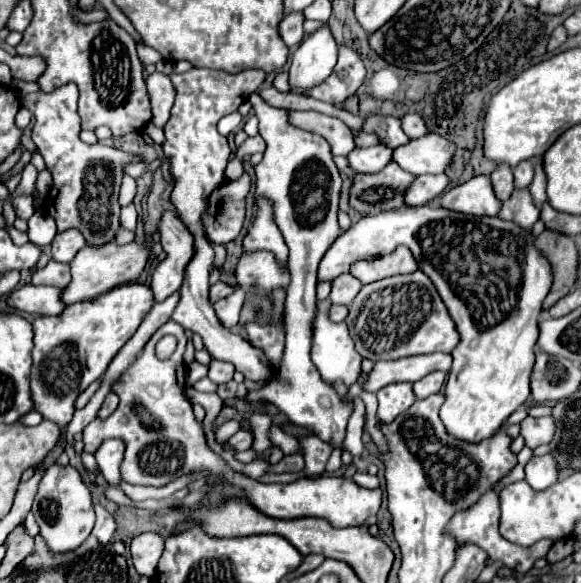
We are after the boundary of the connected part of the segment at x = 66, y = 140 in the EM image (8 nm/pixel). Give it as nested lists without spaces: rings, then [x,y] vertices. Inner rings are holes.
[[[65,84],[55,92],[35,92],[21,96],[21,104],[33,112],[35,128],[33,140],[45,158],[47,168],[53,174],[53,190],[49,192],[43,210],[55,218],[57,230],[67,228],[83,230],[87,244],[99,246],[113,242],[119,230],[119,188],[125,164],[137,164],[143,158],[139,154],[129,154],[111,146],[87,144],[79,138],[81,118],[77,114],[77,86]]]

